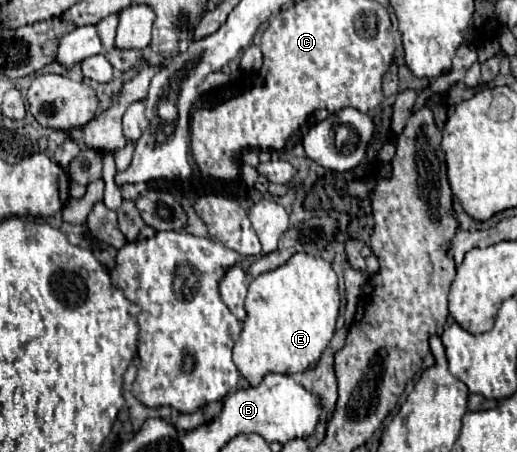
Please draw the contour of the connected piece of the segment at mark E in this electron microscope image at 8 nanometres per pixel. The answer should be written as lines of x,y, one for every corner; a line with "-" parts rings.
294,253
278,269
258,275
256,279
252,279
248,287
248,295
244,301
246,319
234,345
234,363
238,371
248,379
250,385
258,385
268,373
294,375
306,371
320,359
320,355
328,347
334,335
338,307
340,307
340,295
336,285
336,273
330,261
322,257
314,257
308,253

